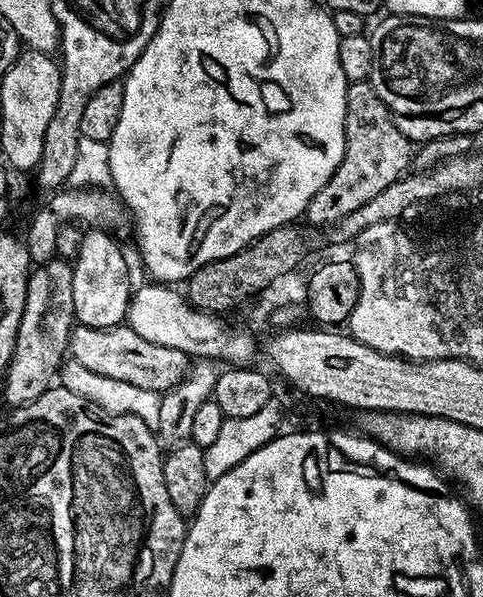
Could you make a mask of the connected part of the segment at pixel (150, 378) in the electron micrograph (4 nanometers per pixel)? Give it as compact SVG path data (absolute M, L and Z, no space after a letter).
M128 323L114 329L92 329L86 325L74 324L73 334L69 336L68 356L75 363L83 363L87 371L103 375L107 379L119 379L147 391L165 393L178 385L191 364L190 354L175 347L159 347L159 343L147 343L143 335L135 335Z

